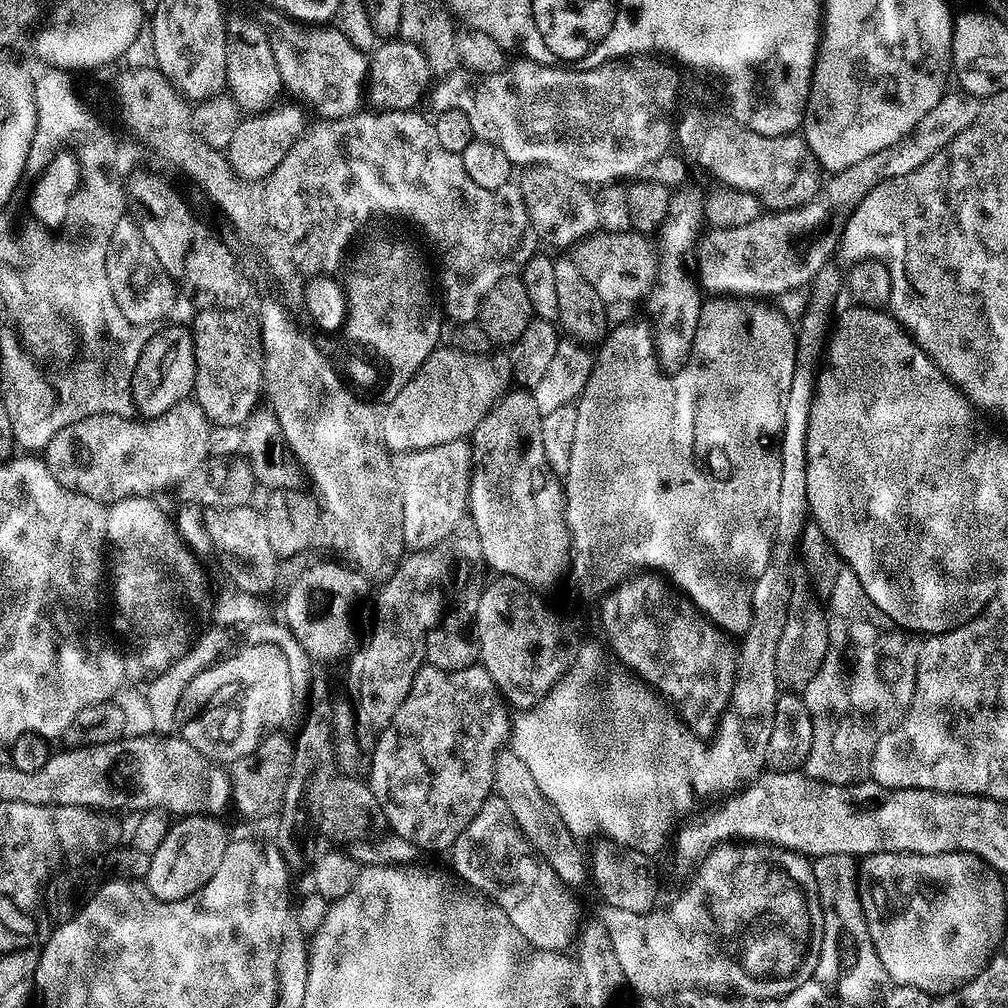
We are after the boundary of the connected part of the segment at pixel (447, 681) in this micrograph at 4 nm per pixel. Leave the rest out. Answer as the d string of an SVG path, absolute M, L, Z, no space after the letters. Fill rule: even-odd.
M429 663L420 667L406 702L398 706L398 714L372 745L372 769L366 775L366 783L378 798L388 828L395 835L425 853L447 853L451 849L458 834L474 822L478 810L493 795L500 747L509 743L513 729L513 717L508 712L509 705L497 690L494 678L479 663L466 670L438 670L438 666Z

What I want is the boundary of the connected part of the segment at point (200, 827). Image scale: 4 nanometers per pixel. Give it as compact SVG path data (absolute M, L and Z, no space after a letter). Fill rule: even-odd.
M181 816L173 823L166 838L162 838L162 846L151 853L146 883L154 898L166 902L190 898L190 894L202 890L202 886L214 878L230 839L230 833L220 822L214 816Z

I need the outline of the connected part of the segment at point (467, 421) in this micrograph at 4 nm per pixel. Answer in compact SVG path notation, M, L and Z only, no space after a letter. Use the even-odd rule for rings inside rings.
M456 346L444 347L437 347L436 351L428 355L426 362L422 362L422 366L410 378L410 382L402 386L402 390L391 393L392 401L389 402L388 409L385 407L382 412L382 434L389 452L407 454L426 450L430 446L442 446L442 442L468 440L478 422L482 422L489 410L504 397L504 393L513 387L511 355L479 356Z

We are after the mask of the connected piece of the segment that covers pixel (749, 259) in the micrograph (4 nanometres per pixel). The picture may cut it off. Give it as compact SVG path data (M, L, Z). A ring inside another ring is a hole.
M945 91L938 106L934 106L934 110L930 110L930 114L926 114L926 118L918 122L918 126L914 126L911 136L886 150L880 150L878 154L872 154L870 158L858 162L858 166L850 166L844 172L835 173L829 179L832 181L823 185L815 202L786 212L769 211L754 218L754 222L746 226L712 228L705 236L703 233L694 248L696 260L700 263L699 287L705 293L713 292L711 295L716 298L775 298L790 290L807 289L817 274L826 268L820 257L819 246L808 243L819 228L824 228L831 222L832 215L843 217L851 212L883 180L914 174L914 170L930 162L934 154L954 142L954 138L958 138L958 134L962 134L966 126L976 121L982 107L981 97L955 91Z

